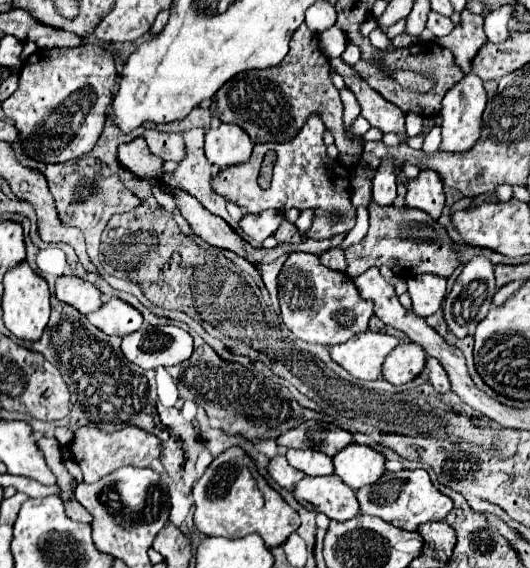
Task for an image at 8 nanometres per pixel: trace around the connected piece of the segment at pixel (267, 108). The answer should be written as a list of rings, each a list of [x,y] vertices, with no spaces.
[[[302,24],[294,32],[290,40],[290,52],[278,66],[240,72],[216,92],[212,108],[222,122],[238,124],[254,144],[292,140],[300,132],[308,116],[318,114],[324,126],[334,132],[336,146],[340,152],[362,152],[362,146],[344,134],[340,92],[332,84],[328,58],[318,48],[318,36],[310,32],[306,24]]]

